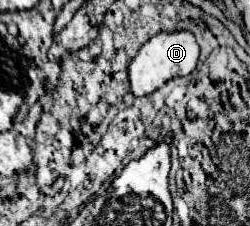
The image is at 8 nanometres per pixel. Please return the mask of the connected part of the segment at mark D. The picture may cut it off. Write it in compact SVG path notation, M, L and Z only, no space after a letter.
M177 31L177 33L157 33L151 37L135 55L135 59L129 65L129 81L131 81L131 93L135 97L151 95L159 87L163 87L169 79L185 77L189 75L199 63L199 45L195 37L189 31Z

